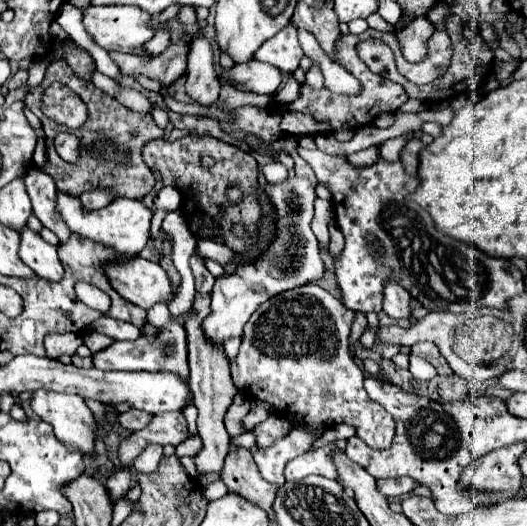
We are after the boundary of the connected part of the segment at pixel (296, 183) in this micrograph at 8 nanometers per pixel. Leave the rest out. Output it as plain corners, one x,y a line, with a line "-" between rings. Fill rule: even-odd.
289,175
281,183
267,183
263,191
275,209
275,239
261,255
257,255
257,259
239,263
233,273
225,273
215,281
211,313
203,321
205,335
215,343
223,343
231,337
241,337
243,325
249,321
251,313
255,313
255,309
267,299
307,283
317,283
325,275
319,241
311,231
313,201
317,199
315,185
307,177

